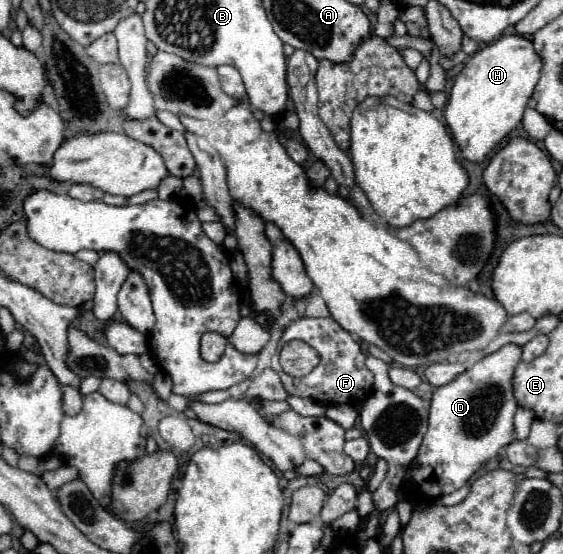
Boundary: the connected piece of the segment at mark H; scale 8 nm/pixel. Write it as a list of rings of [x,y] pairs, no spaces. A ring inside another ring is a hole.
[[[505,35],[469,57],[445,105],[445,121],[461,159],[483,163],[495,147],[509,137],[523,117],[527,101],[539,81],[539,71],[541,59],[535,55],[533,43],[521,35]]]

